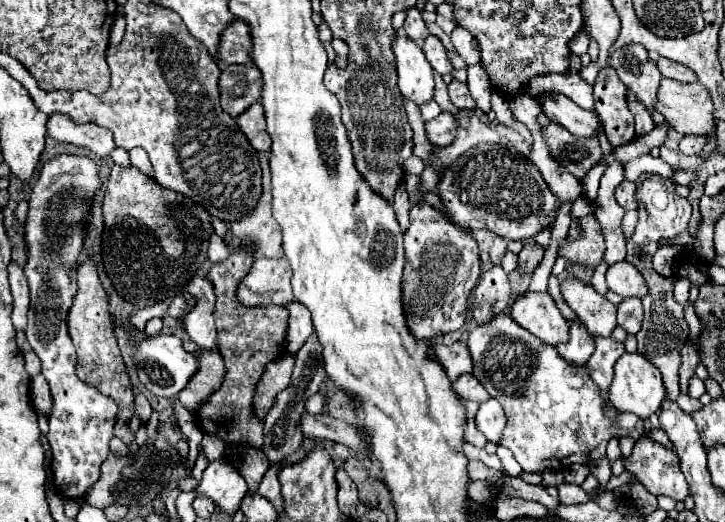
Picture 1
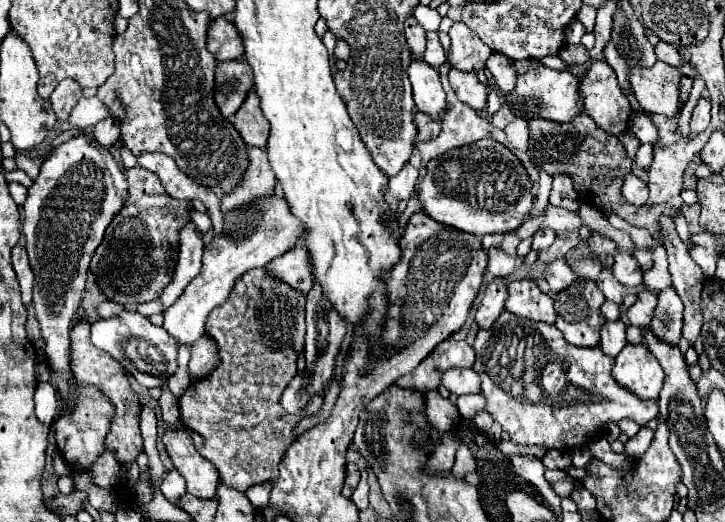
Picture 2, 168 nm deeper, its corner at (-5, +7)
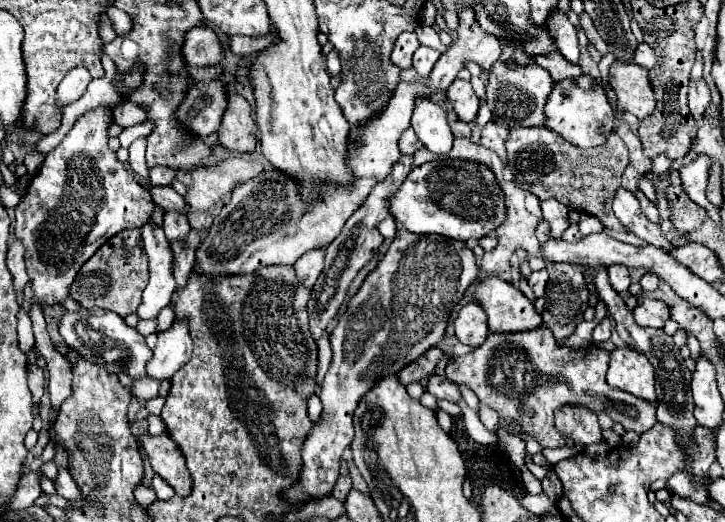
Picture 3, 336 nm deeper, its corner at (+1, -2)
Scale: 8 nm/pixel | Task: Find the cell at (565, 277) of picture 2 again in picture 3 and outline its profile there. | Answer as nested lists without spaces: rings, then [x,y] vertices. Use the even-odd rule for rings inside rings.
[[[540,270],[540,272],[532,272],[528,276],[528,284],[534,290],[536,296],[544,296],[546,284],[548,284],[548,270]]]

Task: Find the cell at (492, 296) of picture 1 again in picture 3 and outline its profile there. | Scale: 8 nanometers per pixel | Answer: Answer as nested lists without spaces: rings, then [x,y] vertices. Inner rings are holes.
[[[478,302],[466,304],[460,312],[458,318],[454,320],[456,326],[456,336],[462,344],[468,344],[472,348],[480,346],[486,336],[488,336],[488,318],[482,306]]]

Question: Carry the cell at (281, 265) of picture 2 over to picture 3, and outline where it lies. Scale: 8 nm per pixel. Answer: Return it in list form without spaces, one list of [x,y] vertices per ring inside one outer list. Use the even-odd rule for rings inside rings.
[[[310,250],[304,256],[300,256],[300,260],[294,264],[300,284],[306,288],[312,288],[318,274],[322,272],[322,266],[324,266],[324,252],[322,250]]]

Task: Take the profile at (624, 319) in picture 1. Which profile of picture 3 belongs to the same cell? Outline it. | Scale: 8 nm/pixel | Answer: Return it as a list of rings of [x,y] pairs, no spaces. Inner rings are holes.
[[[638,298],[638,306],[632,310],[632,314],[640,326],[648,328],[662,328],[664,322],[670,318],[668,306],[652,298]]]

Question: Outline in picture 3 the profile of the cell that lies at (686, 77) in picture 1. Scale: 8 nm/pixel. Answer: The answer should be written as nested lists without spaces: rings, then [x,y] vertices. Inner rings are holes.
[[[640,42],[640,44],[638,44],[636,64],[640,64],[642,68],[648,68],[648,70],[656,64],[656,52],[654,52],[646,42]]]

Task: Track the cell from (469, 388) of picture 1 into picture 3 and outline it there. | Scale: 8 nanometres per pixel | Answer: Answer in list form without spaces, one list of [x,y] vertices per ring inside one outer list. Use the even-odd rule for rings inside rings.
[[[432,376],[428,380],[428,392],[434,394],[436,398],[446,398],[450,402],[458,402],[462,398],[458,384],[446,380],[444,376]]]

